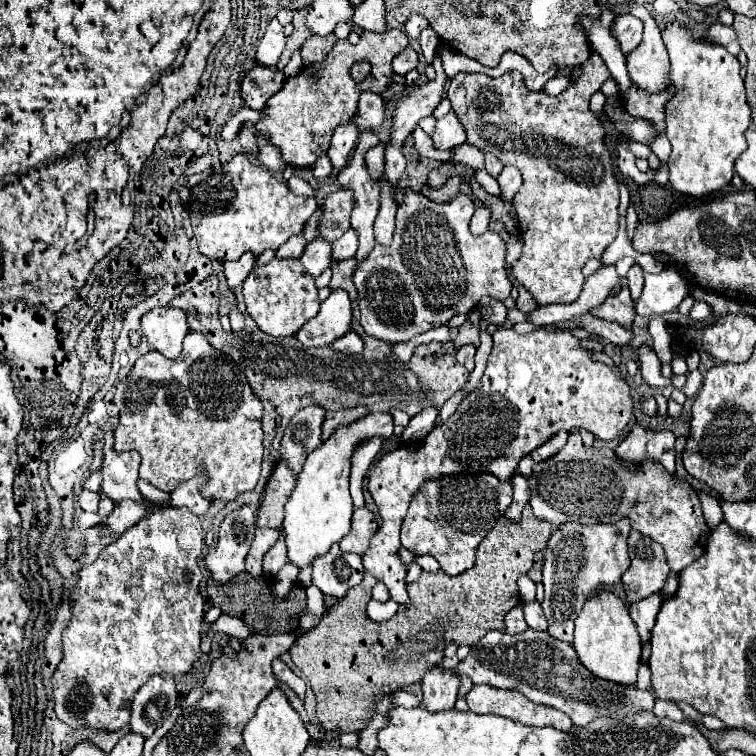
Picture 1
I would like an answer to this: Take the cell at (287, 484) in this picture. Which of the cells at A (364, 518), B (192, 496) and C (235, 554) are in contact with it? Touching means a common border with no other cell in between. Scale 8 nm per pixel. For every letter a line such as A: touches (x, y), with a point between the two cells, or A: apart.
A: apart
B: apart
C: touches (256, 516)

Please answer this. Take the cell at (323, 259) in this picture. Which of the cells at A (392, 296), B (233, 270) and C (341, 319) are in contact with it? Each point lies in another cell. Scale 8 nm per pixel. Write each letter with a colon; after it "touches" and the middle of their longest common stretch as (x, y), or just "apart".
A: apart
B: apart
C: apart

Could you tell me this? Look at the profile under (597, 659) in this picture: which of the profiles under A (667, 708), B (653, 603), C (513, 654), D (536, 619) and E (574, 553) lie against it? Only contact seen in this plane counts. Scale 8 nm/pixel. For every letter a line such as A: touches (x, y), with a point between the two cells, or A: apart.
A: apart
B: touches (635, 625)
C: touches (596, 675)
D: apart
E: touches (581, 610)

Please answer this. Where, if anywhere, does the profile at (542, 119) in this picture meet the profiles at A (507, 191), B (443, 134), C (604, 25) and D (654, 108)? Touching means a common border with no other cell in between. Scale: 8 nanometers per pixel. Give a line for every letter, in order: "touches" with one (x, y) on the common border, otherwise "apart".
A: touches (521, 177)
B: touches (461, 123)
C: touches (599, 55)
D: apart

